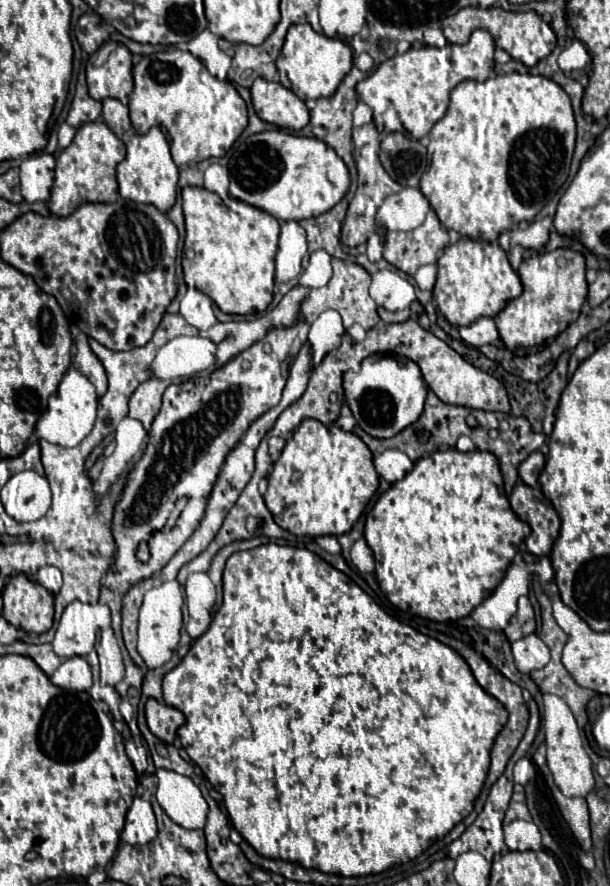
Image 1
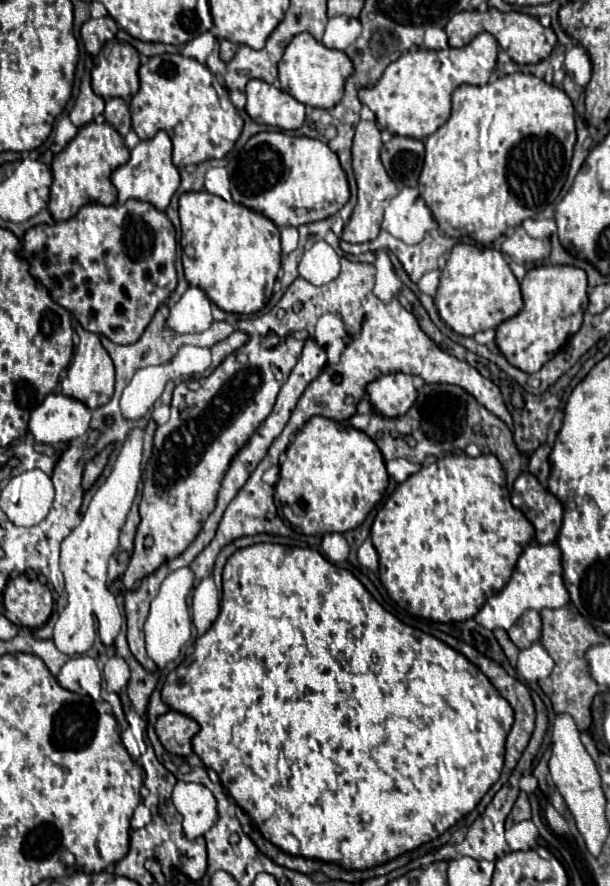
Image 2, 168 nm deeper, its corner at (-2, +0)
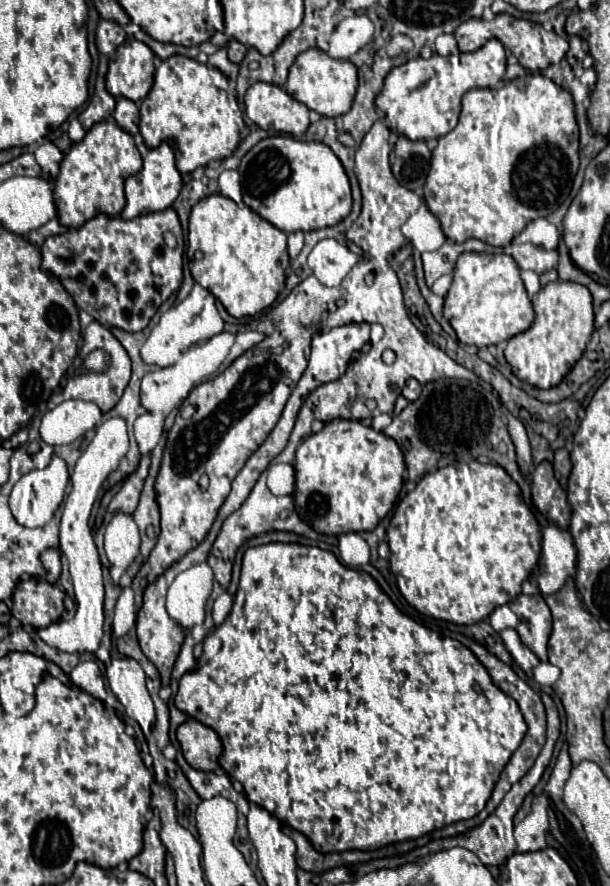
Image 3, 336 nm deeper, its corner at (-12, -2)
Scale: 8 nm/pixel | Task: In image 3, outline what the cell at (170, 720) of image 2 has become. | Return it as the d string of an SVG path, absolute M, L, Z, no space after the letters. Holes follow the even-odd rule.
M189 719L177 729L177 739L181 743L183 757L193 769L215 771L219 767L223 745L213 729L195 719Z

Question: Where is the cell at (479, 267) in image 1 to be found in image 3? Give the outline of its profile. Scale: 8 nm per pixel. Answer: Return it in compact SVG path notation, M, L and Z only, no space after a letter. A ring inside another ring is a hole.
M463 253L453 271L453 283L445 295L445 319L457 333L463 345L489 347L515 337L531 327L535 311L525 285L519 277L519 265L511 255L489 253Z

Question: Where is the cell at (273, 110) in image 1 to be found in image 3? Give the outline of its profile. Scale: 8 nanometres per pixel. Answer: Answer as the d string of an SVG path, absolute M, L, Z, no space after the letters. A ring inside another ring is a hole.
M255 83L245 93L245 115L259 125L261 129L275 129L277 133L287 133L293 137L301 137L309 127L309 109L287 95L281 87L271 83Z

